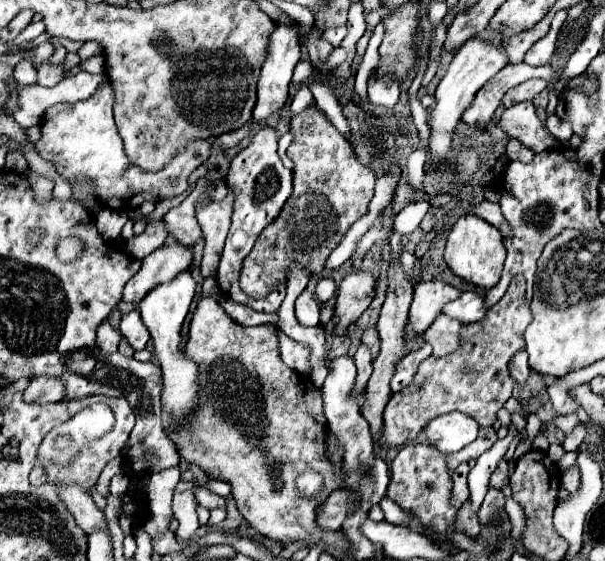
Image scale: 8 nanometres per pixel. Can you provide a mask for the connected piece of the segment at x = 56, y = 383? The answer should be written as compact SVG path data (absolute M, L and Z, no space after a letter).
M35 377L31 379L23 399L27 403L57 403L65 399L65 383L59 377Z

